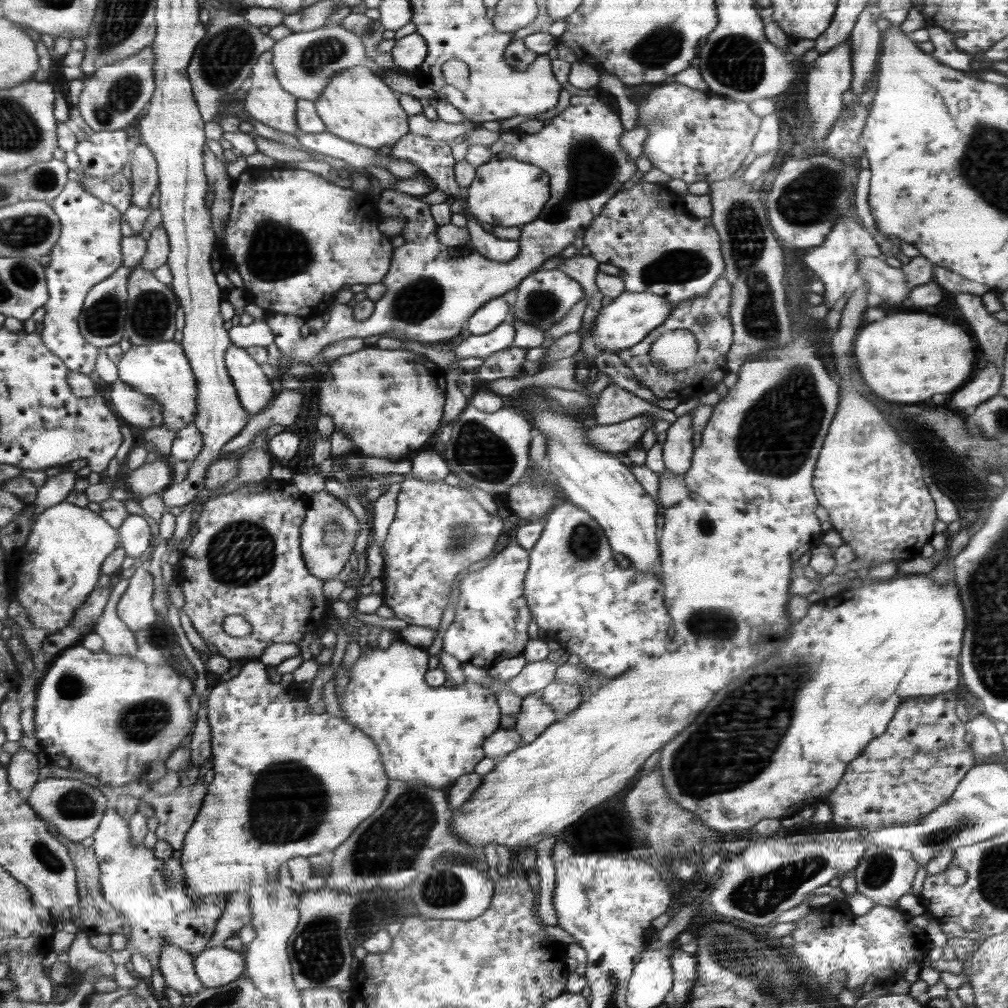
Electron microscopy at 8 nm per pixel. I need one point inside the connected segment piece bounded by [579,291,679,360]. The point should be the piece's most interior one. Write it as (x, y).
(628, 319)

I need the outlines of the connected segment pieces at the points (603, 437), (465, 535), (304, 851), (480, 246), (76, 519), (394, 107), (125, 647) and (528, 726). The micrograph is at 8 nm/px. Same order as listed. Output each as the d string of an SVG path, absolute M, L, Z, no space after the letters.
M640 414L611 425L595 425L589 429L587 438L594 448L611 452L627 452L641 440L646 429L658 421L650 414Z
M411 475L405 476L397 496L395 517L384 542L386 558L383 558L384 589L381 597L383 604L394 611L395 618L405 621L410 626L439 628L444 608L448 604L450 590L454 586L454 578L470 564L488 558L502 530L504 530L504 522L500 517L492 518L472 498L472 493L466 492L466 489L453 487L444 482L428 482L418 480Z
M249 660L240 666L240 673L229 681L217 684L209 694L210 724L213 728L213 756L215 778L209 784L209 793L205 798L203 809L200 811L194 826L189 830L189 836L182 852L186 880L189 882L189 894L205 898L213 894L235 893L252 885L264 885L268 881L278 881L278 868L294 857L309 857L338 848L344 840L350 837L362 820L372 814L386 796L389 777L385 773L384 762L380 762L379 747L370 740L362 729L350 724L344 717L336 717L330 713L315 714L305 709L305 702L300 696L299 685L296 682L283 689L280 682L273 683L267 675L267 665L257 660Z
M466 215L467 229L471 236L469 247L488 260L508 262L517 258L522 249L520 242L510 239L498 238L494 233L485 231L479 221Z
M67 499L52 508L46 509L36 519L31 537L28 542L28 554L42 554L42 556L32 556L30 560L30 572L22 572L22 584L20 584L20 594L18 588L14 588L13 599L24 603L24 608L30 614L32 624L38 629L54 632L55 638L61 630L72 626L76 612L84 606L90 594L98 589L102 570L105 563L110 559L110 555L116 553L120 544L118 538L119 528L108 522L101 513L96 513L88 507L80 507L73 503L72 499Z
M364 66L346 68L346 70L332 77L320 99L316 101L315 107L317 114L321 116L322 122L325 123L326 131L334 134L344 140L348 140L356 145L366 146L372 149L380 149L386 144L396 144L400 139L408 135L408 115L401 104L398 104L398 98L394 92L386 86L384 80L376 75L372 69Z
M122 578L114 585L113 593L106 608L106 613L98 620L96 632L103 637L104 648L114 654L138 654L138 638L118 612L118 606L122 597L130 587L130 578Z
M536 693L523 698L515 717L517 718L515 729L521 735L522 745L529 745L530 742L536 741L549 725L553 725L559 718L555 710Z

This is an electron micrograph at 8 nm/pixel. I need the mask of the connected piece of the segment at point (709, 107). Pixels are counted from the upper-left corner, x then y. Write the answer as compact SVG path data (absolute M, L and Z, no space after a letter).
M676 81L674 84L658 86L648 94L641 92L641 98L636 104L637 124L646 127L648 131L648 139L644 142L641 154L664 174L668 174L672 179L680 178L688 185L694 182L712 183L730 178L741 167L742 160L748 156L750 142L757 136L760 126L760 118L750 112L747 101L730 100L709 90L694 90Z

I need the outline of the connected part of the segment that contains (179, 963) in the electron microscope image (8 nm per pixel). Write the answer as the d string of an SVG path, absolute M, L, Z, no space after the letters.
M166 943L160 966L166 983L180 994L194 997L205 990L206 986L198 974L190 951Z

